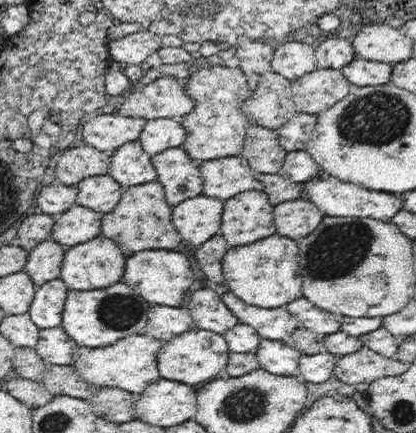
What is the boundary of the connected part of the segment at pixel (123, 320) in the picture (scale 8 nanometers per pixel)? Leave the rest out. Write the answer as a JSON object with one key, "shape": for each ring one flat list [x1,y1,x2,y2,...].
{"shape":[[114,283,91,291,70,290,62,313,62,328,79,346,107,347,133,333,143,335,150,306,131,285,125,283]]}

